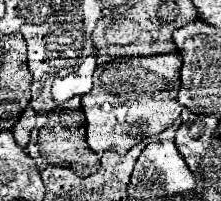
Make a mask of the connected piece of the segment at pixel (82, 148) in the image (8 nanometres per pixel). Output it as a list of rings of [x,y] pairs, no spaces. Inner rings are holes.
[[[69,99],[63,105],[57,105],[49,115],[45,115],[45,127],[43,129],[35,129],[31,135],[31,143],[27,147],[31,147],[31,157],[37,157],[35,153],[39,153],[41,157],[51,157],[51,165],[63,165],[73,169],[79,177],[87,177],[93,175],[97,171],[99,165],[99,155],[95,151],[89,149],[87,141],[85,141],[85,115],[81,111],[71,111],[71,109],[81,109],[79,99]],[[55,117],[61,117],[61,121],[57,119],[57,137],[53,137],[51,141],[51,129],[55,129]]]

